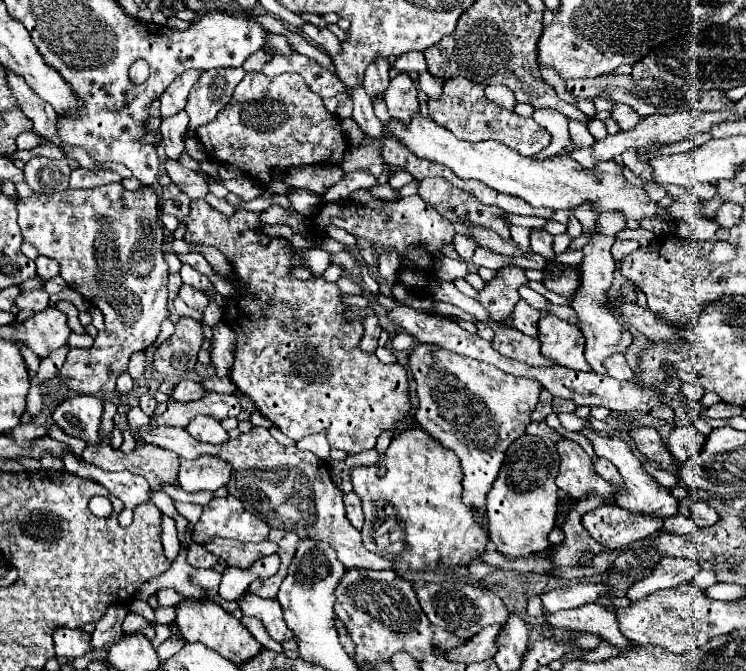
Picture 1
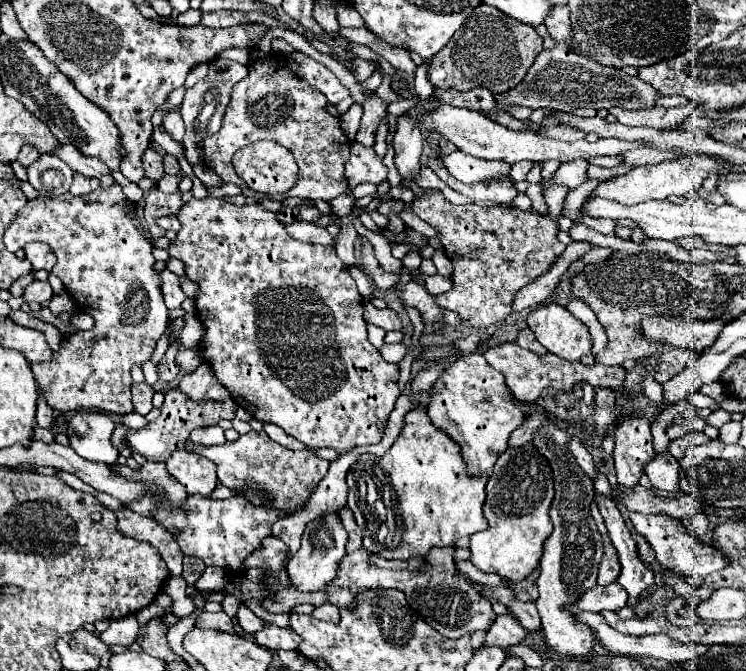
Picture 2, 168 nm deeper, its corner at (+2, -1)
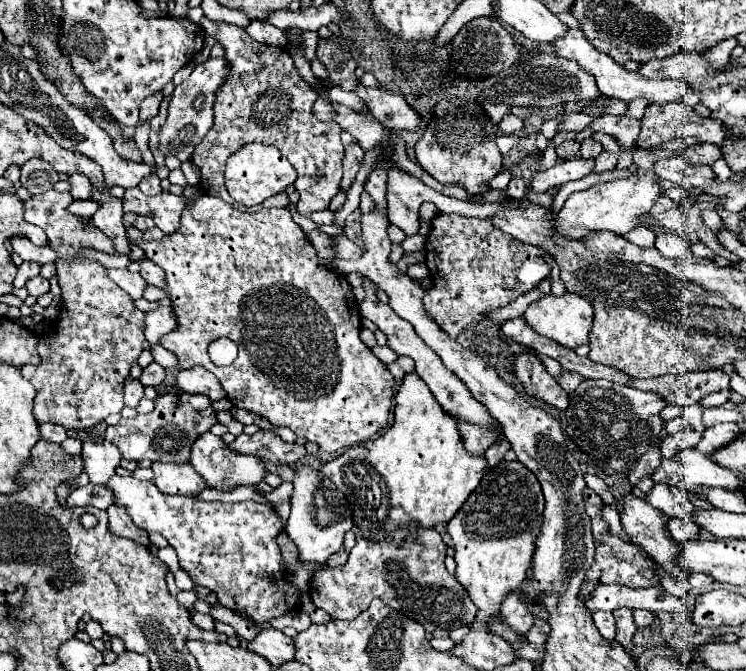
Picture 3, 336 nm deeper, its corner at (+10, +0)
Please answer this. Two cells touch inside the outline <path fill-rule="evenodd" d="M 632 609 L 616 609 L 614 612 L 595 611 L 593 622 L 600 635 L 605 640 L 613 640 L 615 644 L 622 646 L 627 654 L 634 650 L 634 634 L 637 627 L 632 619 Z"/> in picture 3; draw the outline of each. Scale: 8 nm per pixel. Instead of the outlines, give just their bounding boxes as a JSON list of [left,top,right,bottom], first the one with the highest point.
[[611,609,637,654],[593,611,615,640]]

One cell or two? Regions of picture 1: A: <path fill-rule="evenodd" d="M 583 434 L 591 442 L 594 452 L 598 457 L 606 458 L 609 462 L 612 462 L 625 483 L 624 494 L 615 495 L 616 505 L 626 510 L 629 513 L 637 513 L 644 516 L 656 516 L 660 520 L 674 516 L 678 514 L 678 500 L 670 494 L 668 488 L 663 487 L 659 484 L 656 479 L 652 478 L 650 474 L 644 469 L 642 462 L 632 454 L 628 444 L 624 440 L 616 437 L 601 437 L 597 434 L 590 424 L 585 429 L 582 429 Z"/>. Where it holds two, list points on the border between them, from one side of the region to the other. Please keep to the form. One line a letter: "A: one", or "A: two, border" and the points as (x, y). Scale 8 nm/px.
A: one

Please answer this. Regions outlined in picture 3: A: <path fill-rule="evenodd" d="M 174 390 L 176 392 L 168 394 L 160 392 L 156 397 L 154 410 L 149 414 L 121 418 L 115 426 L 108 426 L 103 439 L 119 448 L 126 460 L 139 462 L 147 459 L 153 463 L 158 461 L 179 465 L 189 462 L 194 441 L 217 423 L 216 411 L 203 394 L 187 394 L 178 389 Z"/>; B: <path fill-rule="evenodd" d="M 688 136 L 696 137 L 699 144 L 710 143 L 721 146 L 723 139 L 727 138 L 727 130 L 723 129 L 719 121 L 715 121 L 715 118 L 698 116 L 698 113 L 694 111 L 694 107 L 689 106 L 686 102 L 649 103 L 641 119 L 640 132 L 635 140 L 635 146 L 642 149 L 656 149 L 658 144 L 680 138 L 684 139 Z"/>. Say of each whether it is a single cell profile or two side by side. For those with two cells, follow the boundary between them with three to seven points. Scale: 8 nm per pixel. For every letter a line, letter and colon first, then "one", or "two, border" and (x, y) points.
A: one
B: one

